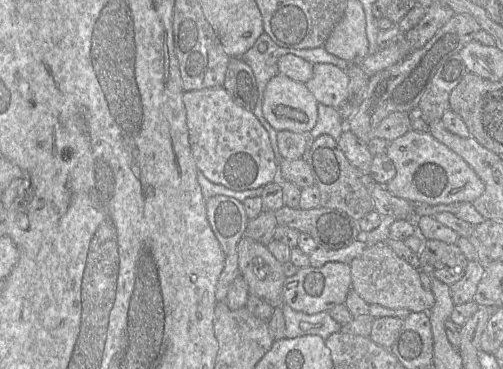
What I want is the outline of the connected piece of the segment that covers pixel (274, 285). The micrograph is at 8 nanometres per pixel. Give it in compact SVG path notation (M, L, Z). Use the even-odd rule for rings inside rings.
M243 236L238 243L239 274L248 285L249 295L256 295L272 307L282 307L283 286L286 280L283 264L263 245L250 237Z

